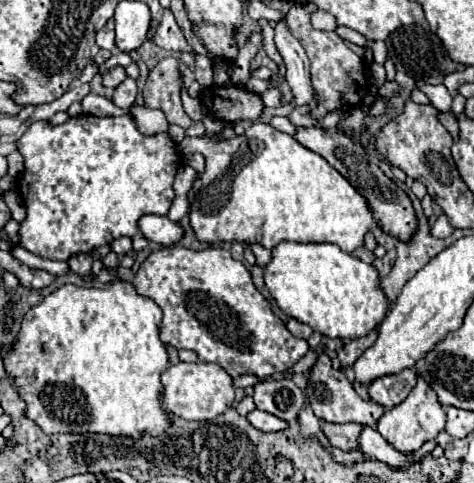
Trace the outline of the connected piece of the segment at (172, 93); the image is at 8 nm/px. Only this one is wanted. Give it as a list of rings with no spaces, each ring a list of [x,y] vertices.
[[[160,59],[150,71],[144,85],[144,103],[150,109],[160,109],[168,123],[176,123],[182,129],[190,127],[190,117],[184,113],[181,100],[182,78],[178,78],[178,61]]]

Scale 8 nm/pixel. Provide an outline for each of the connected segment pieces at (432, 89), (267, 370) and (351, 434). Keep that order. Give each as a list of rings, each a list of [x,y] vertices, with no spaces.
[[[418,81],[418,87],[428,95],[430,103],[432,103],[438,111],[444,111],[444,113],[450,111],[452,97],[450,97],[450,93],[448,93],[448,89],[446,89],[444,85],[426,85],[426,83]]]
[[[178,245],[152,251],[144,265],[140,265],[136,271],[134,287],[138,295],[152,299],[162,309],[164,317],[160,325],[160,341],[164,345],[190,349],[194,353],[218,353],[218,359],[226,359],[232,365],[230,369],[236,369],[238,375],[256,375],[258,379],[268,379],[274,373],[288,371],[310,351],[308,341],[294,337],[282,319],[272,313],[270,303],[254,287],[248,269],[240,261],[234,261],[228,249],[206,247],[202,251],[194,251]]]
[[[324,423],[322,425],[322,433],[326,435],[326,439],[342,449],[342,451],[354,451],[356,447],[356,435],[360,435],[362,425],[358,423],[344,423],[344,425],[336,425],[336,423]]]

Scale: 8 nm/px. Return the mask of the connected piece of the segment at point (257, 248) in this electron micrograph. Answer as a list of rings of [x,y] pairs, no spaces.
[[[244,243],[244,247],[252,249],[252,253],[256,255],[256,259],[258,259],[258,265],[260,265],[260,267],[268,263],[268,259],[270,259],[270,251],[268,251],[268,249],[264,249],[264,247],[262,247],[262,245],[258,245],[258,243]]]

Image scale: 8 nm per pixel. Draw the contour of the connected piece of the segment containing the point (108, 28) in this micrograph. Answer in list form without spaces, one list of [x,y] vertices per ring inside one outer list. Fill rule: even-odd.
[[[110,19],[98,33],[96,33],[96,45],[102,49],[116,49],[116,41],[114,41],[114,21]]]

